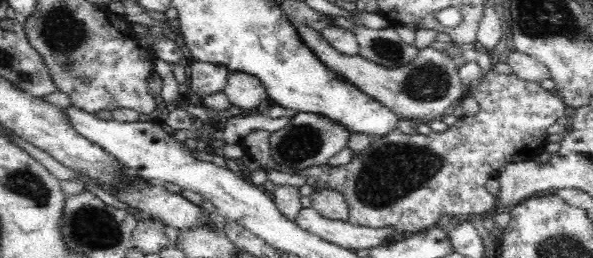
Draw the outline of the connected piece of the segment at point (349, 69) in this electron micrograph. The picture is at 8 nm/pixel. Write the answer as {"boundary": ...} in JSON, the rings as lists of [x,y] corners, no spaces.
{"boundary":[[[294,25],[294,28],[306,48],[310,49],[325,67],[338,77],[343,77],[346,83],[351,83],[363,93],[374,97],[399,118],[441,119],[466,94],[461,86],[458,67],[453,62],[453,54],[445,55],[445,52],[441,53],[429,46],[419,50],[413,61],[409,61],[407,65],[385,66],[369,61],[360,54],[341,54],[322,37],[321,32],[307,25]]]}

